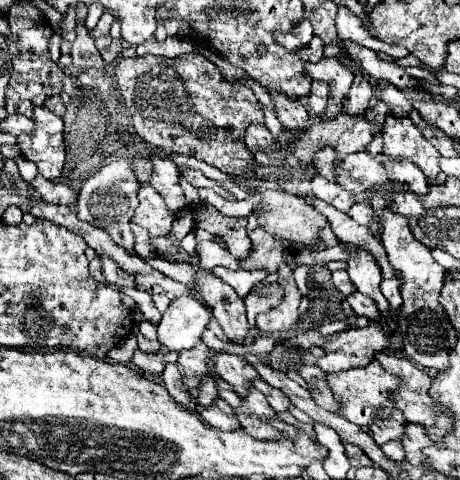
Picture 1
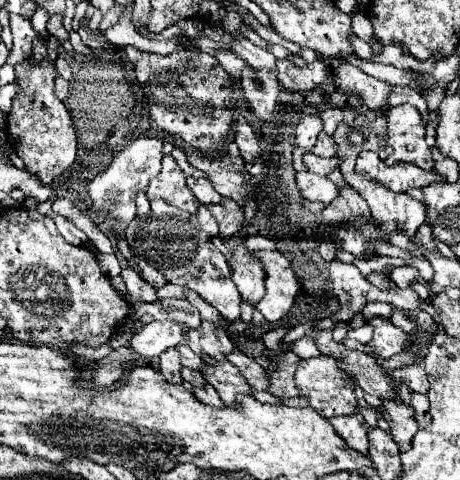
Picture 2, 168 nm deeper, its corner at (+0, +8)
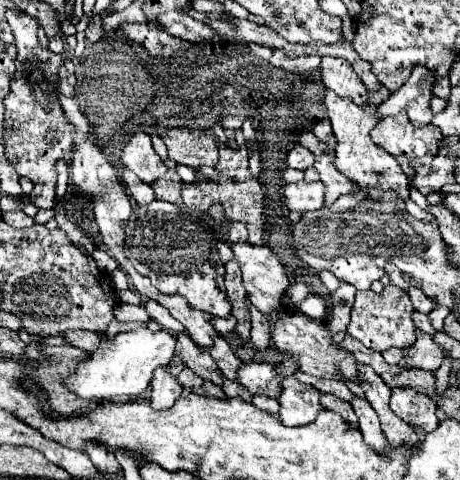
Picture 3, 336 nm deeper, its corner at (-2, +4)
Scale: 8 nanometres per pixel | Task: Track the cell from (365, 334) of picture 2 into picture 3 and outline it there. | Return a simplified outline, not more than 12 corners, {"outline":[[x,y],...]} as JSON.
{"outline":[[357,291],[347,334],[375,352],[415,342],[411,298]]}

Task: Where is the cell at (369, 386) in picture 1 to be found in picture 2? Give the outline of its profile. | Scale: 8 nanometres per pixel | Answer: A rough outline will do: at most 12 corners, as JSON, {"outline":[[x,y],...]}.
{"outline":[[301,360],[299,396],[323,418],[357,412],[337,360]]}

